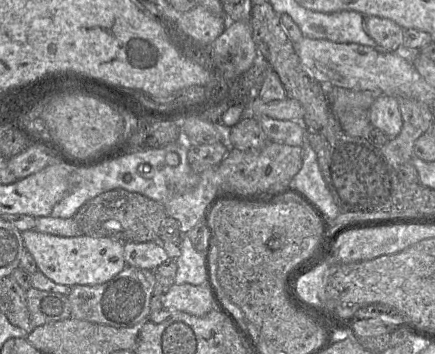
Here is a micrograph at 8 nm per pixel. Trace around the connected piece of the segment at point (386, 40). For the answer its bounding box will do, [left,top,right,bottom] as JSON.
[364,17,403,52]

